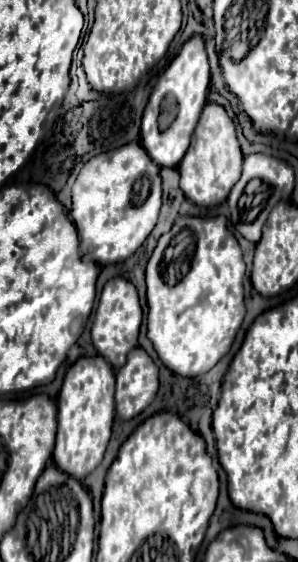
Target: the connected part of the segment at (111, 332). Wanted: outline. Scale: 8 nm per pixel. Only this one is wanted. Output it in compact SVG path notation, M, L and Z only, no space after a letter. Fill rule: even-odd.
M122 277L110 279L104 285L104 291L100 295L100 303L98 303L98 309L96 309L96 317L94 317L94 323L92 323L92 343L94 343L96 351L114 369L120 369L122 365L126 365L128 353L138 345L140 325L142 325L142 309L140 309L140 303L138 303L136 287Z

